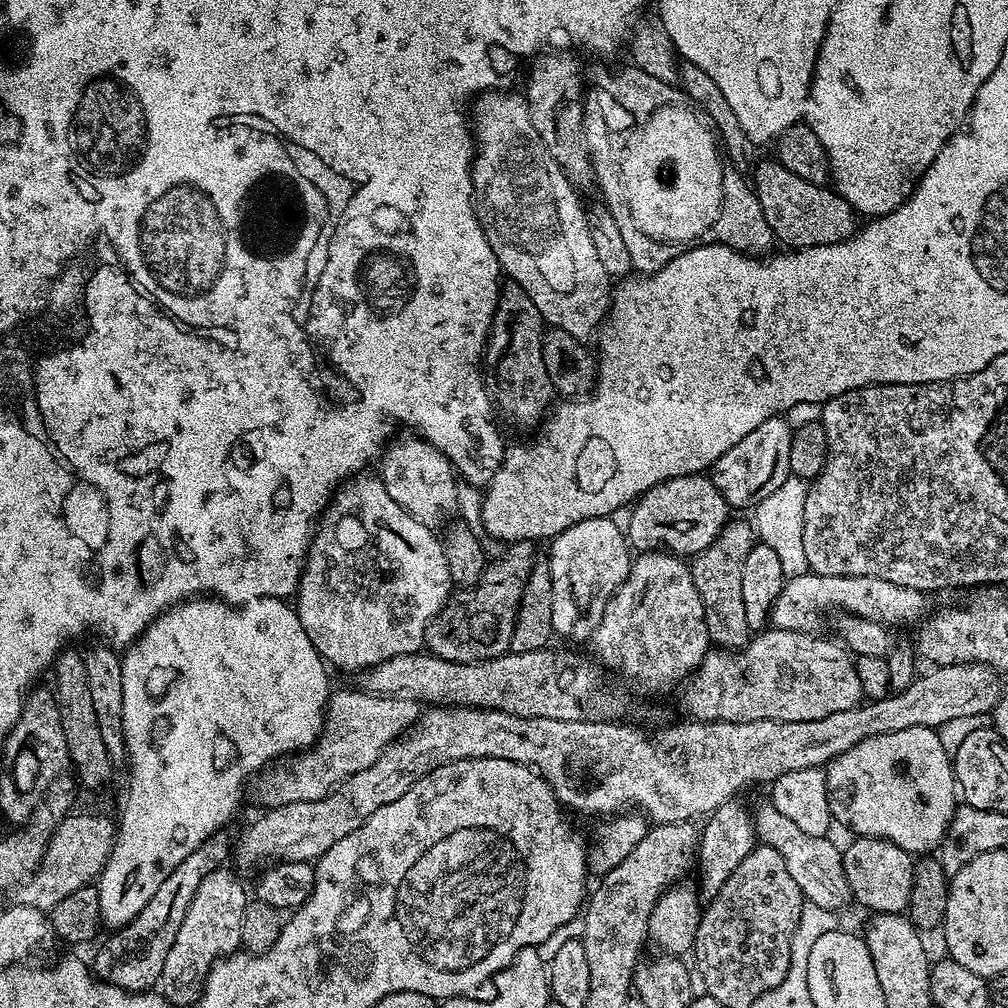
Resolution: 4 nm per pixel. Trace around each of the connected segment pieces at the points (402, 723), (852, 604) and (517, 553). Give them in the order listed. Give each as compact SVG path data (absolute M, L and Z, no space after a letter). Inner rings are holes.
M340 688L337 692L335 689L329 695L328 707L324 709L324 731L319 740L307 750L263 769L251 781L250 796L261 804L261 809L329 796L343 780L358 774L358 770L366 770L366 766L374 766L382 753L421 715L421 705L415 700L404 696L376 696L373 692L353 688Z
M805 576L785 579L784 588L772 607L770 624L773 628L794 630L795 632L815 633L823 618L824 612L831 608L841 608L841 613L861 616L875 623L889 625L919 625L929 615L929 593L910 590L882 578L869 576Z
M514 540L501 554L500 560L487 565L481 578L472 587L453 591L443 610L424 629L424 643L431 655L458 662L477 664L505 655L511 649L512 635L520 599L536 564L537 545L530 540Z

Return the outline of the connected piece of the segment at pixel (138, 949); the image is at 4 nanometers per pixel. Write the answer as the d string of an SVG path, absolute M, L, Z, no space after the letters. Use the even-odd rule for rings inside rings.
M227 831L215 832L210 838L204 840L194 854L186 854L178 866L158 891L154 898L142 906L142 910L129 924L111 933L112 937L96 952L94 972L106 984L113 984L127 992L147 992L160 984L160 975L166 961L166 954L181 929L182 920L186 910L190 909L191 899L198 891L198 886L208 874L217 868L227 865L234 852L233 837L228 837Z

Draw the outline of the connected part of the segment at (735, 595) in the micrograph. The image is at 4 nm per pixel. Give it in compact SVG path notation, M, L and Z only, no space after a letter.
M729 519L708 549L690 564L694 586L698 586L702 598L709 641L724 650L743 648L750 639L746 606L742 602L742 566L746 566L746 554L750 554L757 540L757 533L749 521L747 524L744 520Z

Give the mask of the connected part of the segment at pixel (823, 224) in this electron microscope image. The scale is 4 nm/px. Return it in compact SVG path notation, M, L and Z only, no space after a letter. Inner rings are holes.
M775 158L764 160L757 166L754 189L758 202L761 203L762 214L765 216L766 222L769 223L775 239L779 243L784 243L781 245L787 246L789 249L837 244L846 238L850 238L858 231L858 223L856 224L858 213L852 209L850 202L846 202L846 198L842 198L831 187L806 182L806 178L798 178L798 174L786 170L786 166L782 166L780 161Z

